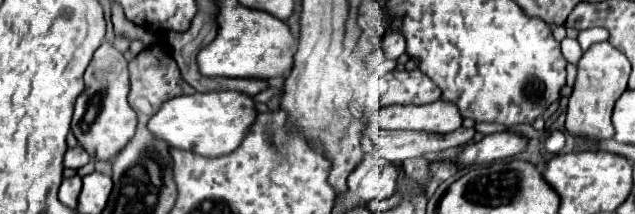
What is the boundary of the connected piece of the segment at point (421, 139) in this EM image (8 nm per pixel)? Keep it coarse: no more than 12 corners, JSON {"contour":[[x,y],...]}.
{"contour":[[474,129],[428,131],[370,131],[362,151],[404,161],[462,147]]}

